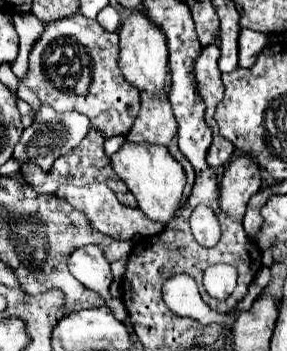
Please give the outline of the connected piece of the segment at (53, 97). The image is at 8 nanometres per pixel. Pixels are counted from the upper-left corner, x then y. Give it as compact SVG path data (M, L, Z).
M69 16L57 22L45 24L41 38L35 42L29 54L29 70L23 76L23 82L37 98L55 108L55 112L79 112L85 114L91 122L91 128L99 130L103 138L127 136L133 128L133 122L141 110L141 96L135 86L131 86L119 70L119 36L115 32L105 32L97 20L85 16Z

